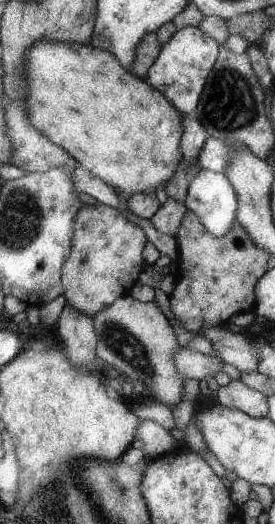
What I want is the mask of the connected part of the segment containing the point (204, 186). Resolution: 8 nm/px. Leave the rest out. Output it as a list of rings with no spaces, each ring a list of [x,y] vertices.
[[[200,169],[195,177],[191,177],[184,203],[214,236],[226,234],[237,220],[237,194],[224,173]]]

